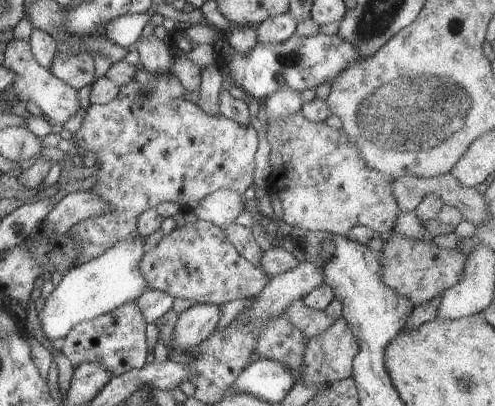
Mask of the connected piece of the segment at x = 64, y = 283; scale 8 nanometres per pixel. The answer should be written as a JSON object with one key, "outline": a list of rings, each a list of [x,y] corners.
{"outline":[[[137,235],[133,241],[119,241],[101,256],[81,263],[63,275],[59,285],[47,297],[43,311],[38,314],[49,343],[53,344],[56,339],[66,337],[72,328],[83,321],[107,315],[117,307],[139,299],[141,291],[149,287],[145,275],[139,269],[143,255],[152,248],[145,239],[143,235]]]}

